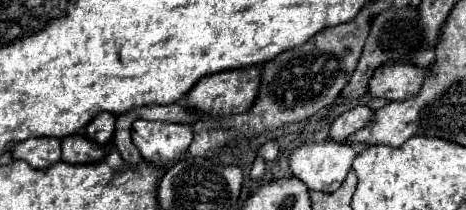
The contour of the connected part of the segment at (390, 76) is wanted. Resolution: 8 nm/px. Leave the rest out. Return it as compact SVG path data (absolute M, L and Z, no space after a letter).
M407 61L385 63L375 69L369 81L369 95L375 99L405 101L419 93L429 69L413 67Z

